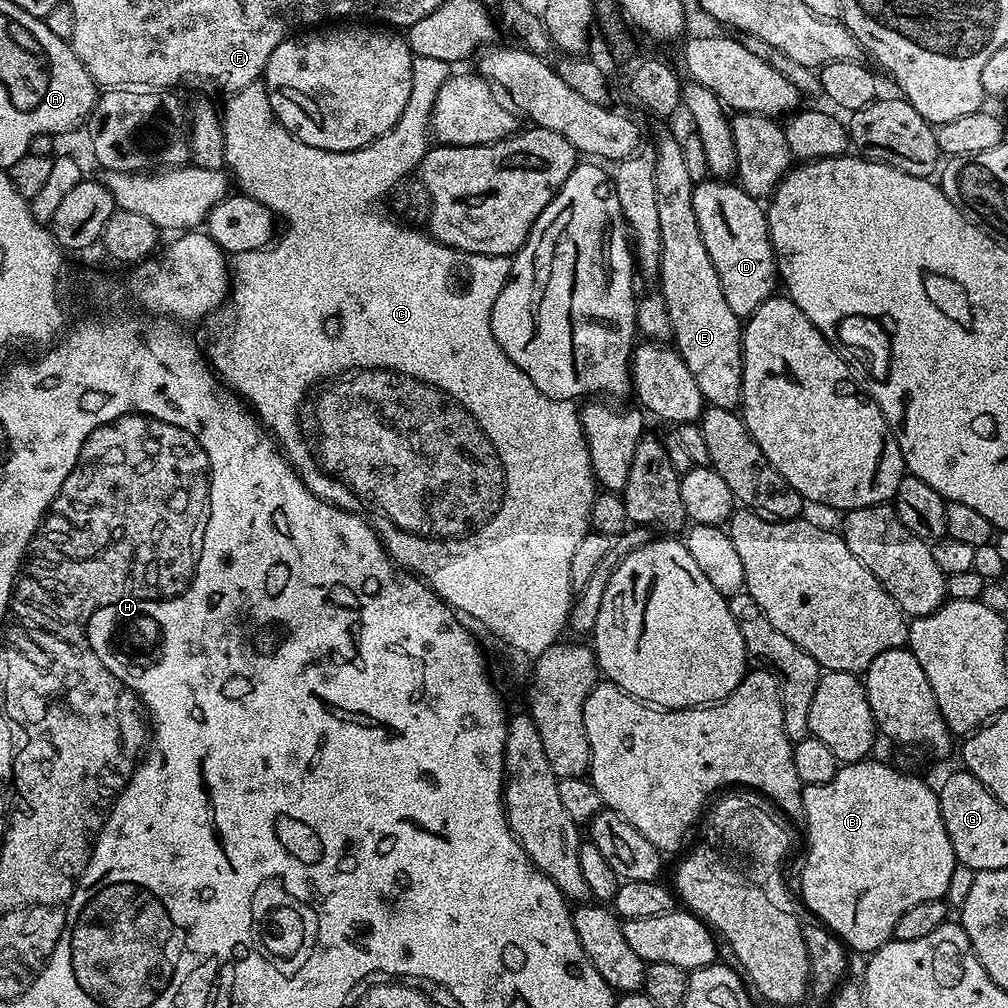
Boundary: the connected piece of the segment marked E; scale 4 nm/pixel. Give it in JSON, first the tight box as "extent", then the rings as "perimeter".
{"extent":[654,122,742,409],"perimeter":[[[660,122],[656,128],[654,151],[654,189],[655,201],[658,204],[659,233],[661,235],[661,258],[658,275],[658,290],[664,295],[666,310],[672,327],[671,343],[680,353],[686,370],[694,374],[698,390],[702,390],[705,401],[713,408],[735,409],[740,403],[742,394],[742,320],[730,310],[726,297],[722,295],[722,282],[718,282],[718,270],[706,254],[706,242],[698,230],[698,218],[694,218],[694,198],[692,189],[692,168],[688,165],[688,156],[680,145],[680,140],[667,128],[667,123]]]}

